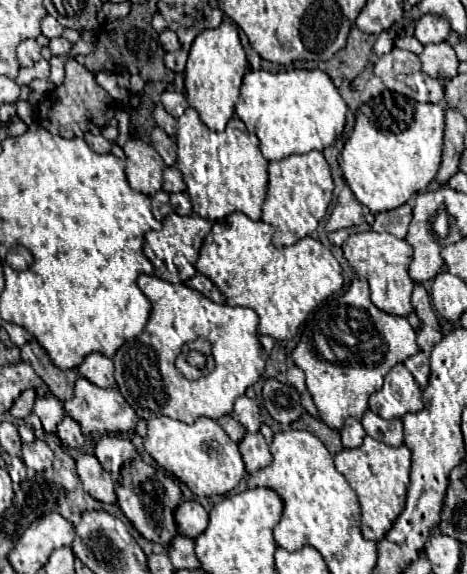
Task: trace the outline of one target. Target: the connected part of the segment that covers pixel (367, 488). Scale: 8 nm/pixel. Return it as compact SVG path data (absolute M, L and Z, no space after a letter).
M364 437L364 443L356 449L342 449L334 455L336 469L348 479L356 491L362 507L362 535L370 541L380 541L402 513L406 503L406 487L410 475L410 449L406 445L390 447L372 437Z

